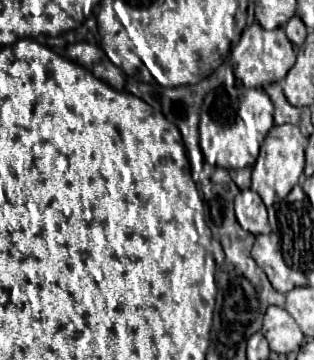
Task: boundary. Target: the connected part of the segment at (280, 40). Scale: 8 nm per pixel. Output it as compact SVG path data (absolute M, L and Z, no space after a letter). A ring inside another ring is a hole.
M254 23L252 27L244 29L238 45L232 49L230 63L232 63L234 75L240 77L240 81L246 87L264 87L268 83L276 83L286 77L286 73L296 63L296 53L288 37L284 35L284 29L266 31L258 23Z

